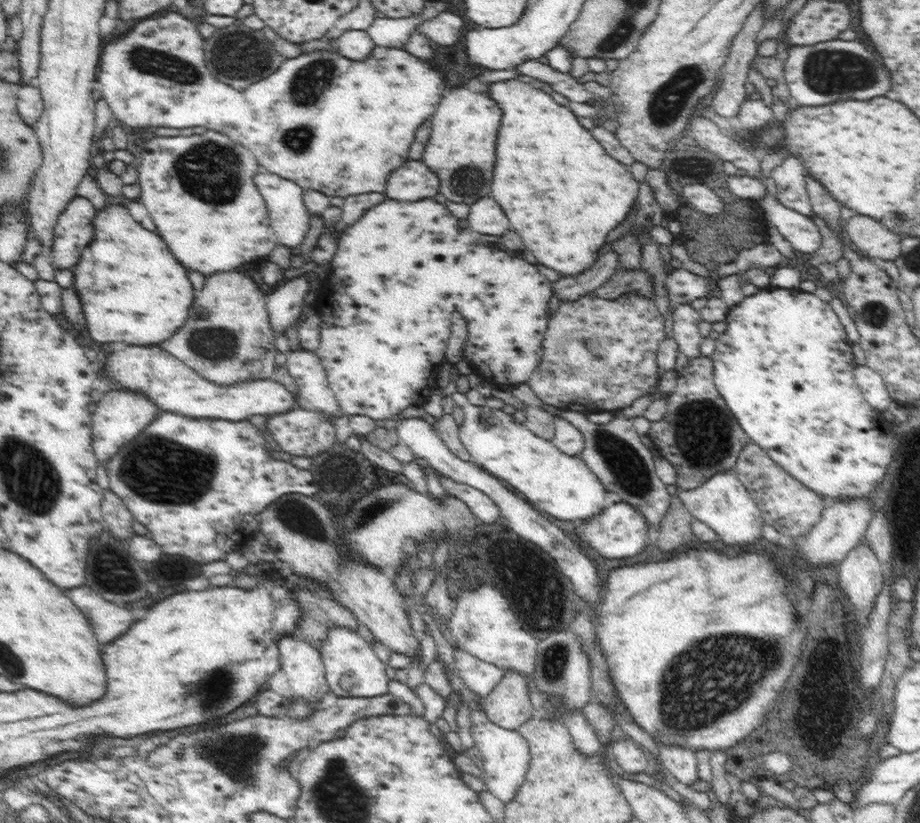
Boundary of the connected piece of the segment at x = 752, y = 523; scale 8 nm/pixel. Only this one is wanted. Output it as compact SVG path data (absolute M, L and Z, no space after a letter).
M735 472L717 473L702 486L681 491L679 497L693 518L707 524L717 534L717 538L728 546L746 546L748 542L758 542L762 538L762 526L766 522L756 501L750 496Z

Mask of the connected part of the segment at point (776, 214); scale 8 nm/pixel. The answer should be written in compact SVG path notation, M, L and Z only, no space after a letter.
M774 196L757 199L760 208L779 230L780 234L791 243L794 250L810 254L821 247L821 232L813 221L813 216L800 214L783 204Z

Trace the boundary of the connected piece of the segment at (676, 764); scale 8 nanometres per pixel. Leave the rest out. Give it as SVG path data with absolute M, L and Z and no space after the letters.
M656 743L656 746L663 766L680 782L691 787L694 781L699 780L698 759L694 751L688 747L664 743Z

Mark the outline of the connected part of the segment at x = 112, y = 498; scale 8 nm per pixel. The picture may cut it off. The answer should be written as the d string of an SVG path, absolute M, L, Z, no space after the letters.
M110 489L103 490L102 512L104 515L104 527L116 538L128 540L135 534L133 531L132 513L125 506L122 499Z

